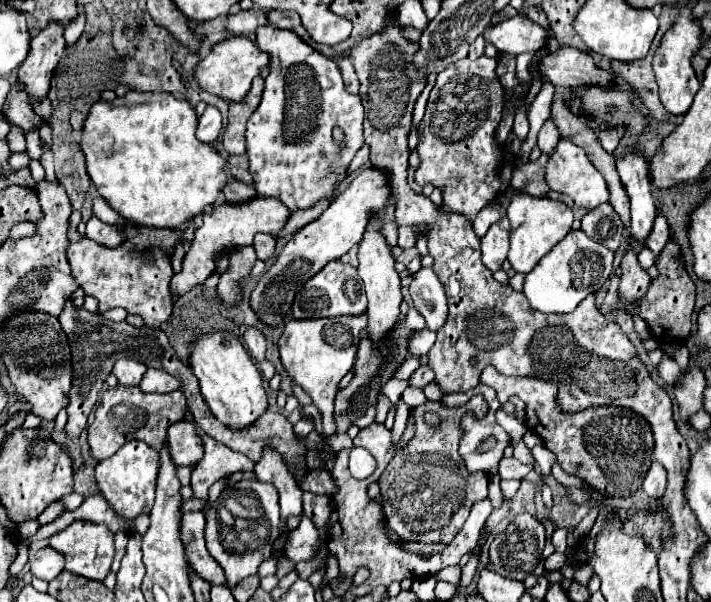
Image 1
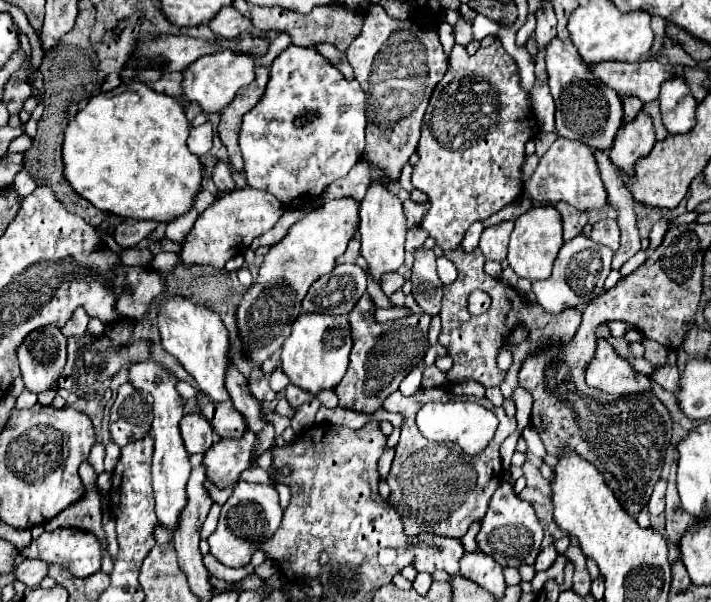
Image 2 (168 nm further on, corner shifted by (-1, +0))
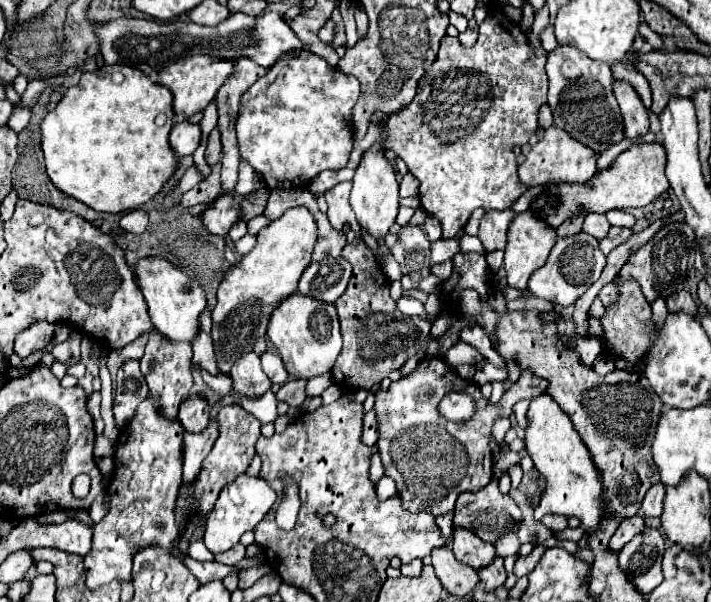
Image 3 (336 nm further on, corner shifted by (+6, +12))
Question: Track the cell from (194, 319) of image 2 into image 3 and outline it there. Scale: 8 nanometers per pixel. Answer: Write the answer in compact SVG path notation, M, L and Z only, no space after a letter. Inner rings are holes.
M144 258L136 266L136 282L148 304L154 328L172 342L194 342L200 330L200 316L206 310L206 294L200 284L162 258Z

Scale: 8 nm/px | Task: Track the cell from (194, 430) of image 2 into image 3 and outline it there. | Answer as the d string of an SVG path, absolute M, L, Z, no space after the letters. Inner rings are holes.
M190 396L180 404L180 414L178 420L186 432L202 432L202 428L208 426L210 406L204 398L200 396Z

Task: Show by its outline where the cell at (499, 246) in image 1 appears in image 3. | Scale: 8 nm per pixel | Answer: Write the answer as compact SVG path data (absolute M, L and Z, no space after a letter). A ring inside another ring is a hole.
M488 210L484 218L480 220L478 238L484 244L486 252L492 250L504 250L506 246L506 230L510 220L514 218L514 212L508 210Z

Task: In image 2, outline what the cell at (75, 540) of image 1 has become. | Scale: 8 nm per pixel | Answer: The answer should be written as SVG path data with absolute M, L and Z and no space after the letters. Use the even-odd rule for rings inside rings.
M59 528L55 532L43 532L39 538L33 538L29 546L21 548L23 558L39 558L47 564L59 564L77 578L87 578L101 568L101 544L95 534L77 530L77 528Z

